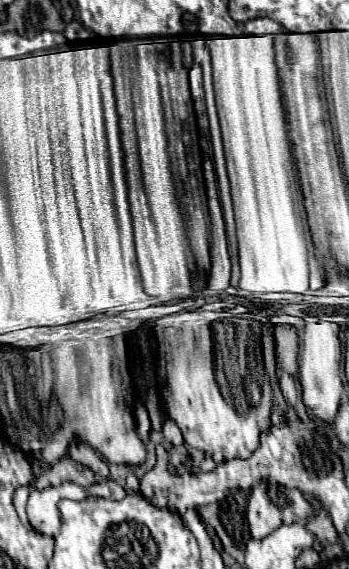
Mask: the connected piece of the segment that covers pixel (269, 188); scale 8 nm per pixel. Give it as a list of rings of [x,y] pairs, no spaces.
[[[272,34],[264,36],[232,36],[232,38],[206,38],[212,58],[214,92],[220,116],[228,178],[234,200],[234,216],[240,248],[240,288],[248,292],[298,292],[308,290],[308,252],[302,228],[302,218],[294,200],[294,168],[290,146],[286,138],[284,112],[280,102],[278,72],[274,62]]]

